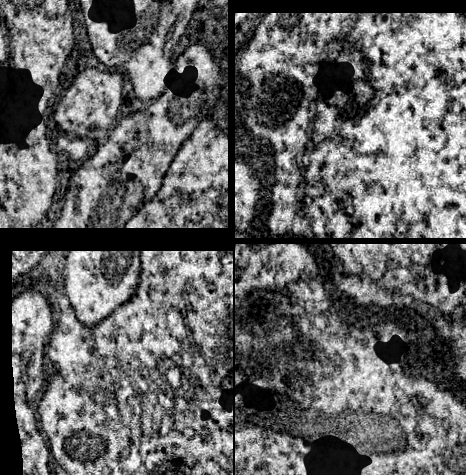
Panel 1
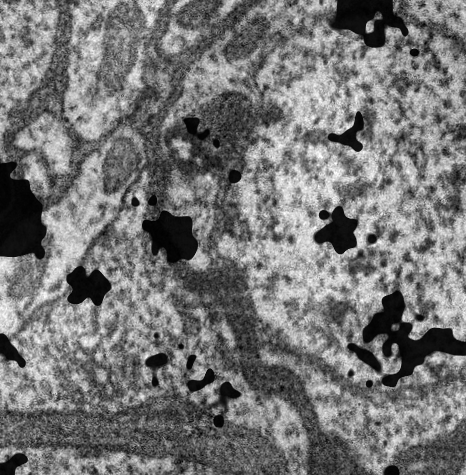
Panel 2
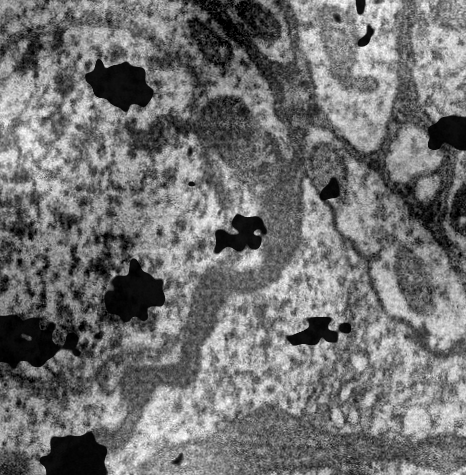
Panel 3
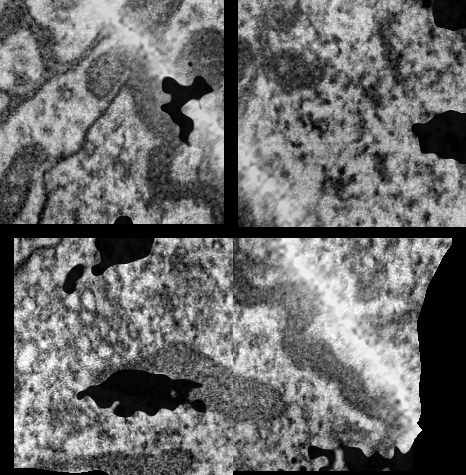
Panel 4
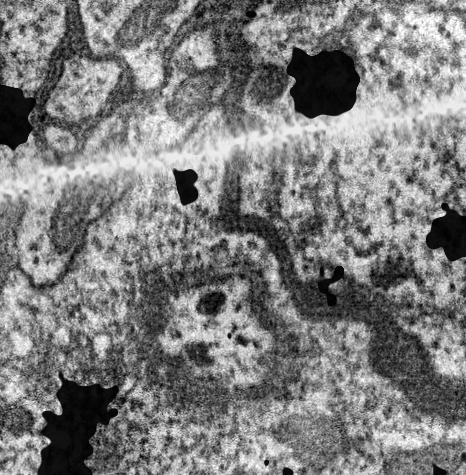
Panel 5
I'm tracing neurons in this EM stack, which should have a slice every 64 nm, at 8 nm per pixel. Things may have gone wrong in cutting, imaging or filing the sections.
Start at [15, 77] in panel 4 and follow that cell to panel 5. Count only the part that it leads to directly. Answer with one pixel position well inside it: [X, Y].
[84, 86]

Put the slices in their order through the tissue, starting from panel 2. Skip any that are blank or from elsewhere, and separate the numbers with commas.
2, 3, 4, 1, 5

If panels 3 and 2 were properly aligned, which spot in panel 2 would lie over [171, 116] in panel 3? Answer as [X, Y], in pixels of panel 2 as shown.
[289, 108]

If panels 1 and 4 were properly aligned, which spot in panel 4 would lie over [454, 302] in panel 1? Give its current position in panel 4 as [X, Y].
[357, 295]

